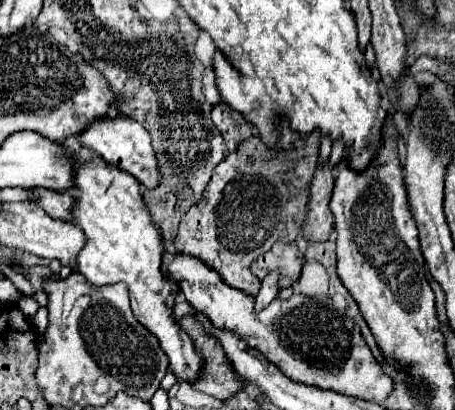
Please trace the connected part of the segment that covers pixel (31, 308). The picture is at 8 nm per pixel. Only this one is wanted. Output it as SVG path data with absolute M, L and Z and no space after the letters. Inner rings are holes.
M23 297L23 299L19 301L19 305L17 305L17 307L23 311L25 319L27 319L27 321L31 321L31 319L33 319L33 315L37 313L37 309L39 309L39 303L37 303L33 297L31 297L31 299L29 299L29 297Z

